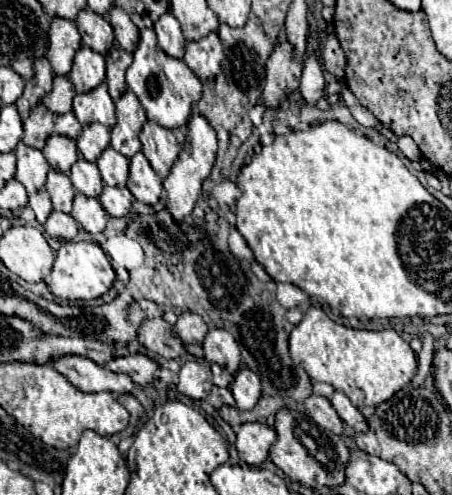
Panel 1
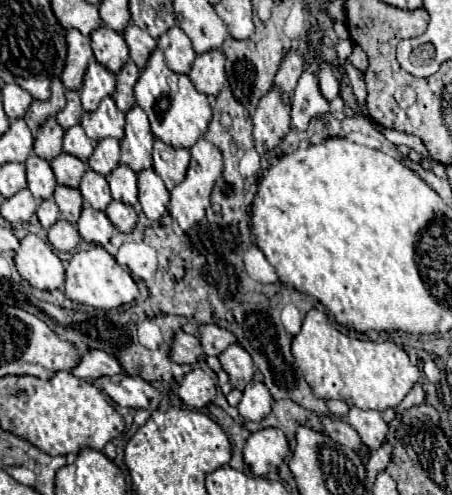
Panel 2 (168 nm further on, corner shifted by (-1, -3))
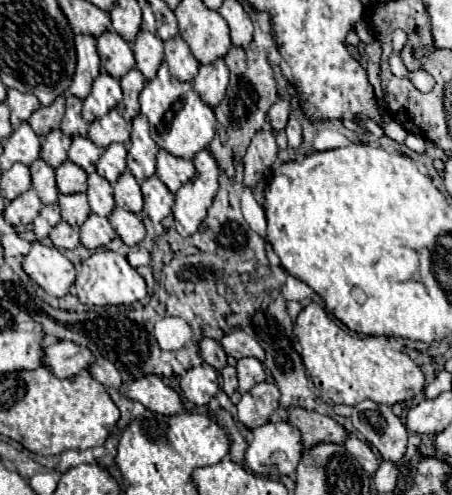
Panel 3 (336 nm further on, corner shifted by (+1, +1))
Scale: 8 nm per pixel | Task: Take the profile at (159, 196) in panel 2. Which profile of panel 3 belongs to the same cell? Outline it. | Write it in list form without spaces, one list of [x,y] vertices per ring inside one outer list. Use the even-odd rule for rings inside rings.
[[[151,176],[141,184],[141,192],[145,198],[145,206],[143,212],[157,224],[161,222],[165,216],[171,214],[171,206],[175,202],[175,196],[169,192],[169,188],[157,178]]]

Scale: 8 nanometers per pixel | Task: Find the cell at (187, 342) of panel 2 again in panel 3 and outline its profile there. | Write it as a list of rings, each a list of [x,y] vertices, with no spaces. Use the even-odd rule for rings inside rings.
[[[201,338],[199,356],[201,356],[207,364],[211,364],[215,370],[221,370],[221,368],[227,364],[227,356],[225,356],[223,348],[217,344],[217,340],[211,340],[211,338]]]

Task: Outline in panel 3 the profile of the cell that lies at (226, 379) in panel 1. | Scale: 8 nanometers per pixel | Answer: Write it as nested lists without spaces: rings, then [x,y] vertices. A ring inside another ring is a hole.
[[[225,366],[221,370],[221,376],[223,376],[223,390],[227,392],[227,396],[231,396],[237,390],[237,372],[235,372],[235,368]]]

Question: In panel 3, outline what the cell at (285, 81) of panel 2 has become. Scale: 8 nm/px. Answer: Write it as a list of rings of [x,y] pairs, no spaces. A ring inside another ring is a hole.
[[[279,96],[279,100],[271,106],[271,110],[269,110],[269,114],[267,114],[267,120],[269,120],[269,124],[271,124],[271,128],[273,128],[275,132],[279,132],[279,130],[285,128],[287,118],[289,118],[289,112],[291,112],[289,100],[283,98],[283,96]]]

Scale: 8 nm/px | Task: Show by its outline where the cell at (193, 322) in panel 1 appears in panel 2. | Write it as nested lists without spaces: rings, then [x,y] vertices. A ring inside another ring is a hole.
[[[207,324],[207,326],[199,326],[201,332],[201,344],[205,354],[209,356],[219,356],[227,346],[237,344],[237,336],[233,332],[227,332],[225,328],[219,328],[215,324]]]

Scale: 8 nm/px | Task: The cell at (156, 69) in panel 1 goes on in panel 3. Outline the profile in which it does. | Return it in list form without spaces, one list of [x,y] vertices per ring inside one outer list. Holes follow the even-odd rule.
[[[163,62],[153,80],[145,82],[145,88],[139,94],[141,114],[147,116],[151,126],[151,138],[159,148],[165,148],[173,156],[191,160],[201,148],[209,146],[215,136],[215,114],[209,104],[193,90],[189,82],[179,82]]]

